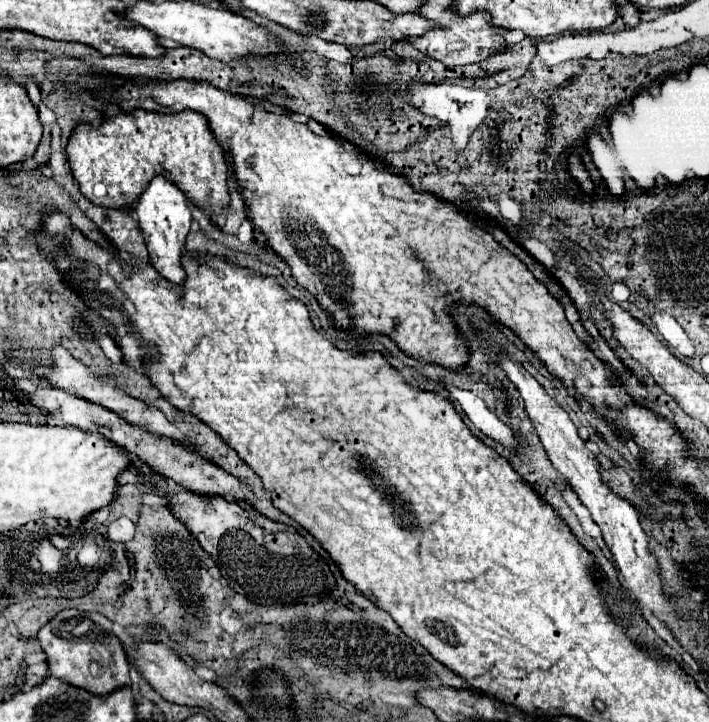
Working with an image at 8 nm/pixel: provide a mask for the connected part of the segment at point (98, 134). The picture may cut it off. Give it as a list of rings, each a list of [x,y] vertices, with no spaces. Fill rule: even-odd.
[[[134,110],[130,114],[120,112],[112,118],[106,118],[96,128],[90,126],[88,122],[80,122],[70,134],[66,156],[82,194],[92,204],[98,204],[98,206],[106,206],[106,208],[130,206],[144,192],[146,184],[154,178],[154,174],[164,174],[200,208],[226,208],[230,202],[228,186],[226,186],[228,168],[224,162],[224,150],[216,142],[214,134],[210,132],[206,116],[194,110],[182,110],[166,116],[158,112],[146,112],[146,110]]]

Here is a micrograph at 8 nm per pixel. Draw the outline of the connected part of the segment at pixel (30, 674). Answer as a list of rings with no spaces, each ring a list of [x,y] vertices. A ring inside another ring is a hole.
[[[40,662],[40,664],[32,664],[24,670],[24,682],[26,686],[36,686],[40,684],[44,678],[48,676],[48,666],[46,662]]]

